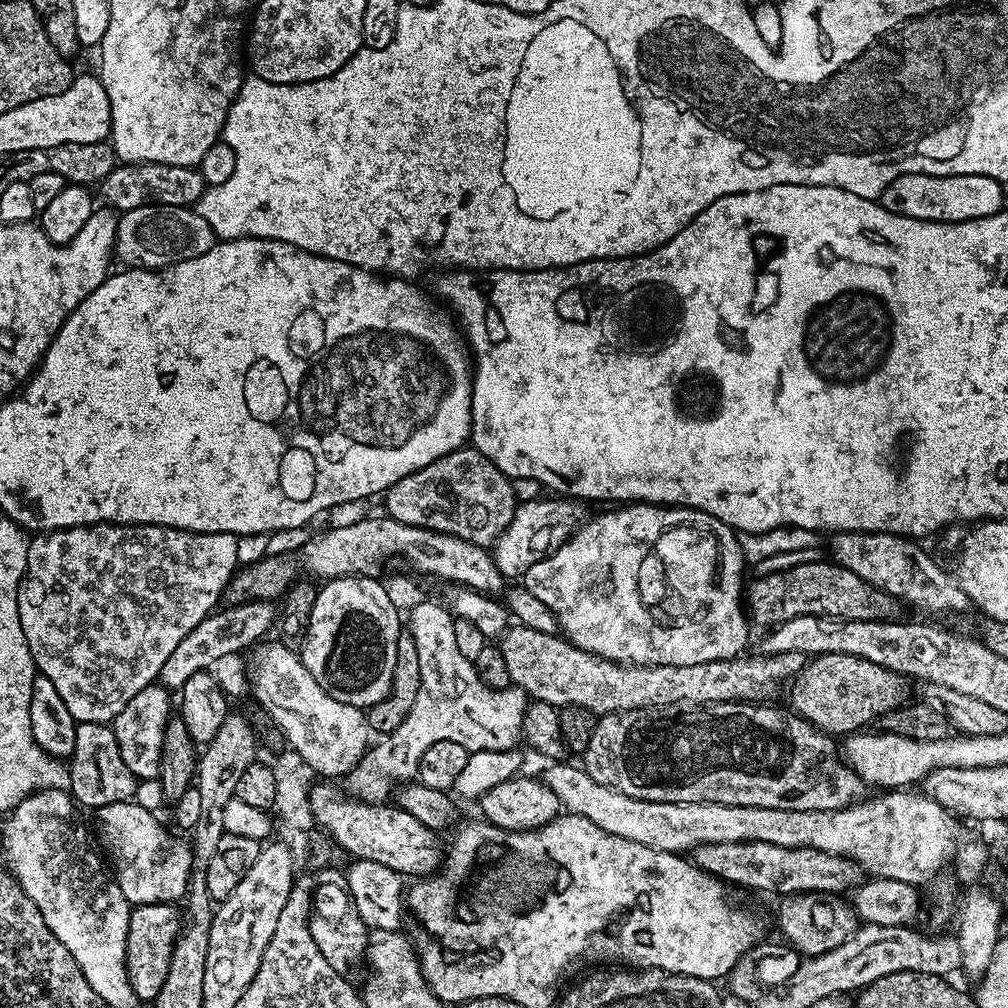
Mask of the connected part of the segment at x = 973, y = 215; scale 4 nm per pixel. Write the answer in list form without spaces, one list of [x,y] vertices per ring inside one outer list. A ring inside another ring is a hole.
[[[918,174],[911,177],[912,200],[902,205],[905,216],[915,216],[918,220],[937,220],[943,224],[953,224],[963,220],[986,218],[1005,207],[1005,185],[999,180],[982,174],[958,174],[957,176],[931,176]]]

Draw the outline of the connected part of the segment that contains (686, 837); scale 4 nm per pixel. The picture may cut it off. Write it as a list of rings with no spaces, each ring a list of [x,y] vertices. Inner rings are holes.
[[[556,762],[542,773],[544,783],[558,794],[561,805],[571,815],[590,818],[594,826],[602,826],[610,834],[618,838],[630,838],[630,842],[642,842],[642,846],[650,846],[654,850],[691,853],[692,849],[710,842],[774,842],[774,846],[790,846],[791,848],[813,848],[826,854],[845,856],[848,860],[860,865],[869,877],[897,879],[915,886],[927,885],[956,856],[960,848],[960,824],[955,815],[938,802],[934,802],[927,794],[916,790],[888,790],[884,796],[865,798],[849,808],[839,808],[829,812],[807,812],[806,810],[778,810],[777,808],[755,808],[754,806],[730,806],[729,804],[671,804],[670,802],[650,802],[630,798],[613,788],[602,786],[590,778],[583,767],[565,762]]]

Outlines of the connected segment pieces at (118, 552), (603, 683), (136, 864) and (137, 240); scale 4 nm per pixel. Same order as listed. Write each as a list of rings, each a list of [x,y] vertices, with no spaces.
[[[87,524],[81,528],[60,528],[56,532],[45,532],[36,534],[29,539],[28,557],[26,558],[26,570],[24,576],[20,579],[20,589],[16,597],[18,598],[18,618],[22,622],[22,634],[28,643],[28,649],[32,655],[32,661],[36,664],[37,673],[46,678],[50,678],[50,682],[54,682],[54,690],[58,690],[58,695],[62,697],[62,702],[66,702],[66,707],[70,710],[73,718],[82,724],[108,724],[115,721],[116,716],[126,706],[126,702],[130,702],[130,698],[134,698],[134,694],[138,694],[138,690],[142,690],[146,685],[153,683],[157,679],[159,670],[165,665],[166,658],[177,649],[178,642],[189,634],[203,619],[206,619],[209,613],[213,611],[221,603],[222,597],[225,595],[226,589],[237,571],[238,563],[236,559],[240,556],[241,541],[234,534],[229,532],[191,532],[190,530],[182,530],[181,528],[171,528],[170,526],[162,526],[161,524]]]
[[[521,624],[511,625],[498,642],[500,653],[506,663],[507,673],[512,684],[523,689],[525,695],[537,703],[548,704],[555,708],[566,705],[578,705],[594,714],[606,712],[625,712],[630,709],[664,708],[674,704],[720,704],[720,703],[757,703],[765,701],[785,682],[789,683],[801,672],[807,663],[807,657],[797,651],[785,654],[758,653],[754,656],[744,654],[730,659],[699,663],[695,666],[662,666],[616,664],[612,660],[602,659],[591,652],[574,647],[565,637],[554,634],[543,634]]]
[[[119,800],[98,809],[100,832],[112,855],[111,867],[123,894],[132,906],[137,904],[171,904],[188,895],[188,881],[192,878],[192,849],[180,840],[172,841],[164,832],[143,832],[132,828],[133,805]]]
[[[143,205],[125,211],[116,222],[114,256],[124,268],[165,268],[198,254],[206,254],[218,242],[213,224],[206,222],[203,212],[182,206]]]

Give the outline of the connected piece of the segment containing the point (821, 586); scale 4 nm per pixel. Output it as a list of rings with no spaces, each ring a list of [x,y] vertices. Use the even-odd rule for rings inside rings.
[[[812,560],[809,564],[796,564],[793,568],[772,572],[769,576],[760,576],[753,584],[751,581],[746,588],[746,608],[751,619],[755,623],[757,620],[760,624],[768,624],[767,626],[784,624],[790,618],[803,616],[839,616],[841,620],[887,620],[889,622],[897,619],[897,597],[870,586],[870,582],[862,582],[858,574],[850,574],[850,570],[846,570],[841,564],[824,560]]]

